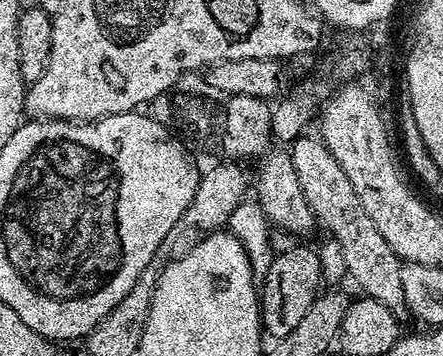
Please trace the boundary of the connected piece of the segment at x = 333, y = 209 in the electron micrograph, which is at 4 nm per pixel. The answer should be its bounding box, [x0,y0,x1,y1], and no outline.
[289,137,407,321]

